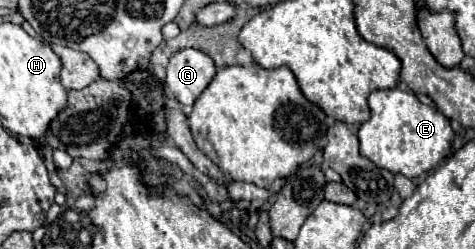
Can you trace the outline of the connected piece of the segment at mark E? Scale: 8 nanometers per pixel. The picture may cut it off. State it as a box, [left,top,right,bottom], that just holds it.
[357,88,455,178]

